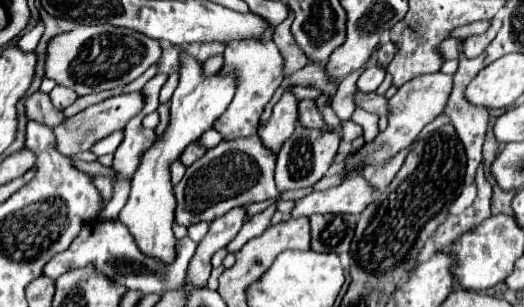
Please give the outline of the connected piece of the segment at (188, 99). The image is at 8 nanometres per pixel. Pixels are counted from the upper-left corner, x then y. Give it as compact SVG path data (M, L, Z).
M188 50L180 52L180 80L170 100L170 124L162 138L154 142L154 146L144 154L132 184L130 184L130 196L124 208L118 214L118 222L122 222L130 234L134 236L134 242L138 250L148 256L156 258L160 264L170 266L176 258L174 246L176 238L172 234L174 224L174 196L172 196L172 184L170 184L170 162L178 160L184 146L200 138L212 124L218 120L218 116L228 108L228 104L234 98L236 90L236 76L230 74L204 74L202 62L190 54Z

